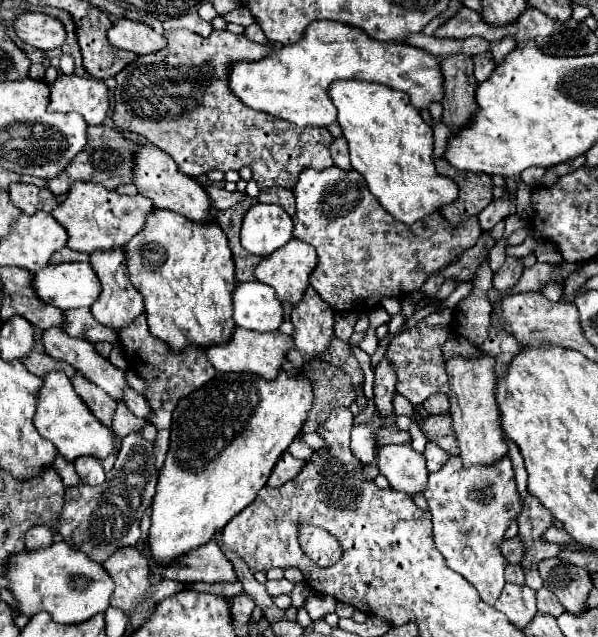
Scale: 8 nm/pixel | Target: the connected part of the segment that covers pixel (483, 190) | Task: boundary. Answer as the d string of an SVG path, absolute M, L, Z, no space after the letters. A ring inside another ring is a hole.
M445 157L435 159L435 167L441 175L451 177L459 185L459 199L451 205L445 207L443 215L447 219L465 219L467 213L475 215L481 209L485 209L491 203L491 189L493 189L493 179L485 173L473 173L473 171L461 171ZM453 209L457 215L453 215Z

